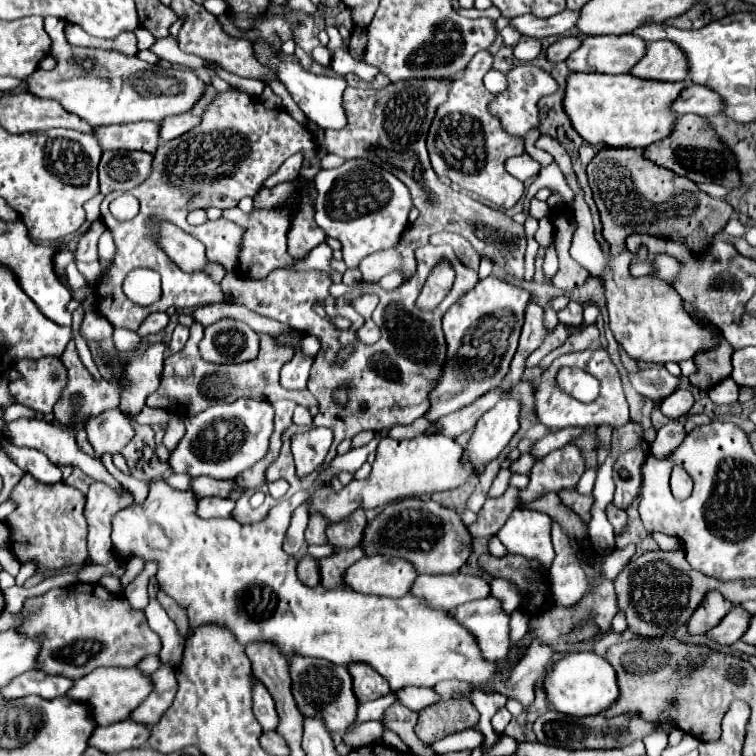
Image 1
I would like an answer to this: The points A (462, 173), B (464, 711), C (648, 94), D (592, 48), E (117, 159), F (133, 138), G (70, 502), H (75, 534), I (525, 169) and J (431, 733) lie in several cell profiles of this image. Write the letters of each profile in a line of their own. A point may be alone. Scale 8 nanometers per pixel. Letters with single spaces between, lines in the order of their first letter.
A
B J
C
D
E
F
G H
I

